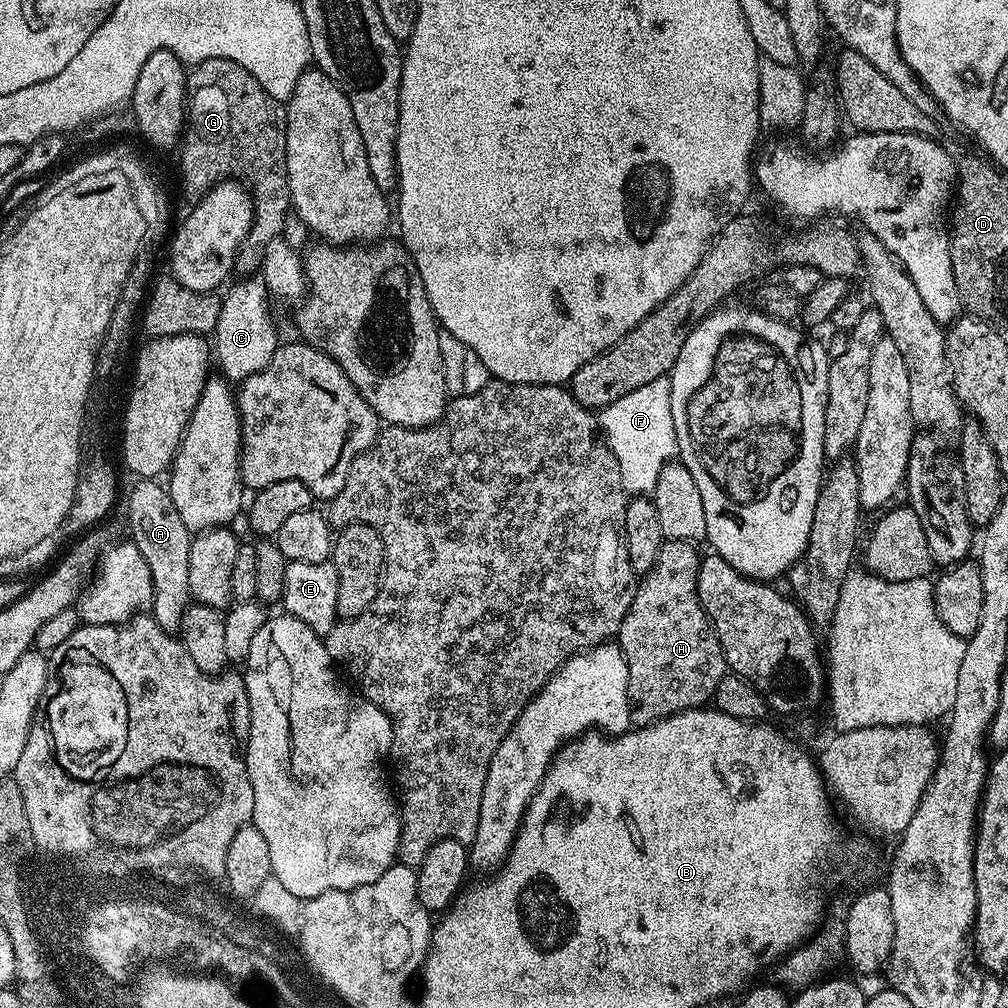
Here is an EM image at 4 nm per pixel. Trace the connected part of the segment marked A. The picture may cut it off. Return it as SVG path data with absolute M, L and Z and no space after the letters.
M152 478L135 481L128 496L128 524L132 527L131 543L138 546L146 566L150 566L152 579L152 603L150 614L168 632L175 633L180 627L182 616L190 603L190 546L193 533L188 531L186 522L174 510L167 487Z

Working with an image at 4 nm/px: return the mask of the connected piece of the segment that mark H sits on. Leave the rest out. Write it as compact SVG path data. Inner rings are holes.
M665 539L663 546L658 550L658 558L654 562L654 566L650 571L643 573L642 579L636 584L636 592L632 596L630 608L626 610L626 618L622 618L622 626L618 633L618 643L622 654L626 658L626 666L628 667L628 709L632 715L633 725L652 724L655 720L661 720L691 708L705 707L715 697L718 682L722 682L722 678L729 671L724 651L718 642L715 630L712 628L712 622L708 619L707 614L704 613L704 607L701 606L698 598L698 570L700 569L702 556L701 553L696 553L696 548L695 543L686 540Z

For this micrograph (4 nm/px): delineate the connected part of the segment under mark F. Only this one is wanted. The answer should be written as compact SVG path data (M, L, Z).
M654 378L638 390L630 390L618 402L599 409L598 428L602 439L620 467L625 493L651 494L656 489L662 466L677 455L674 414L670 414L670 379Z

